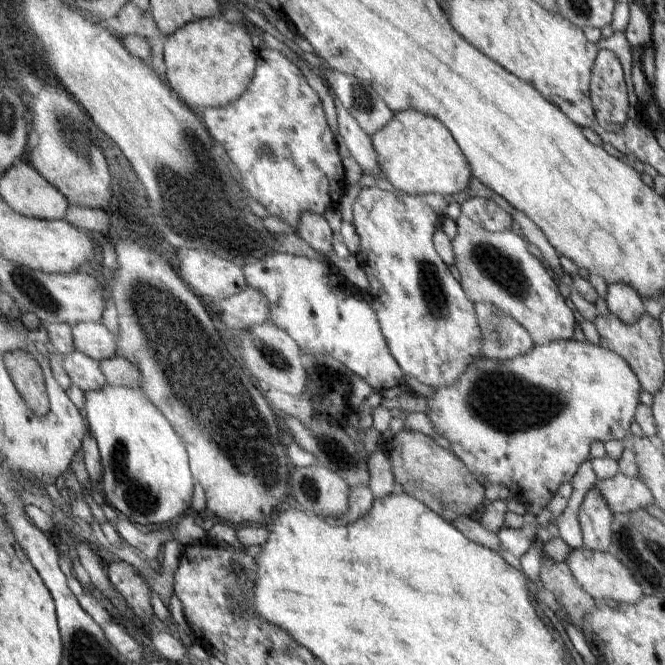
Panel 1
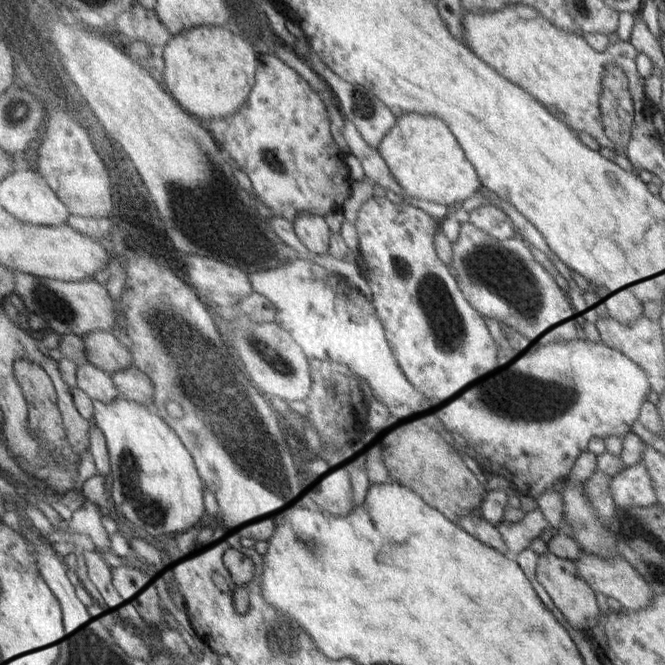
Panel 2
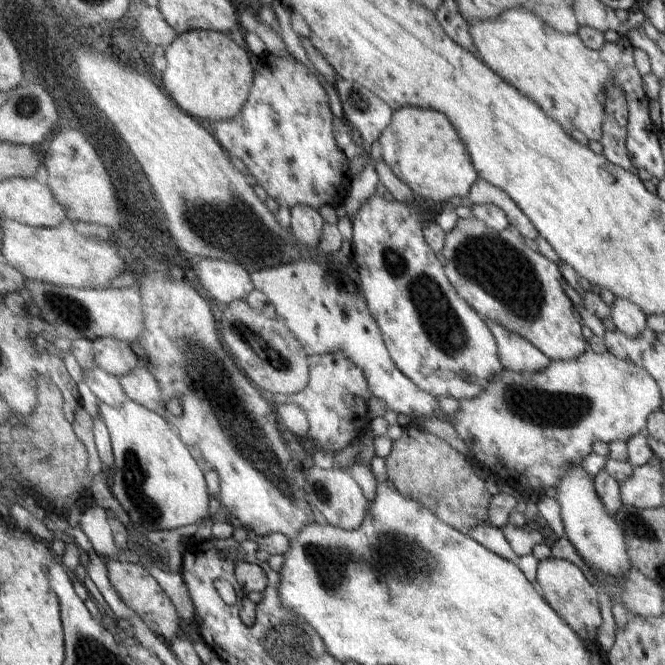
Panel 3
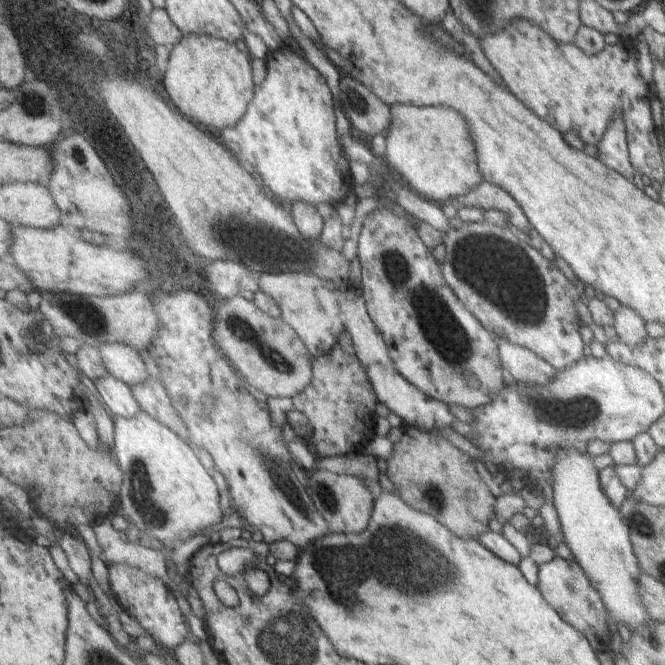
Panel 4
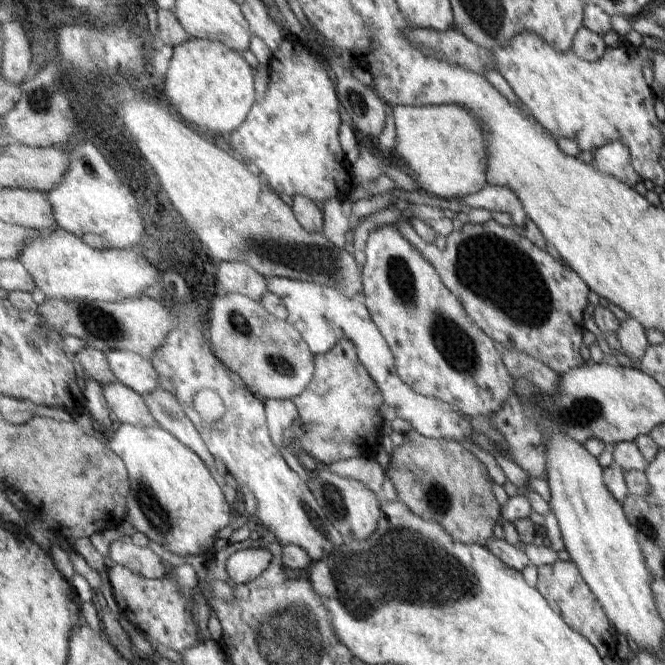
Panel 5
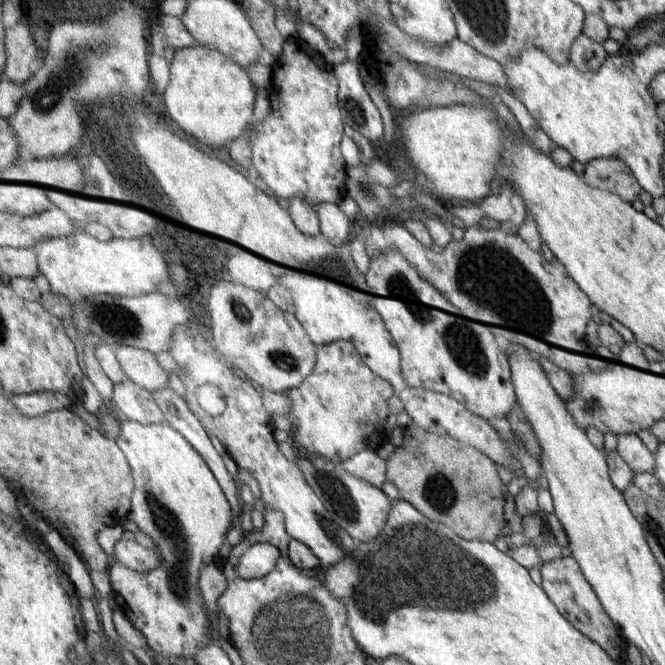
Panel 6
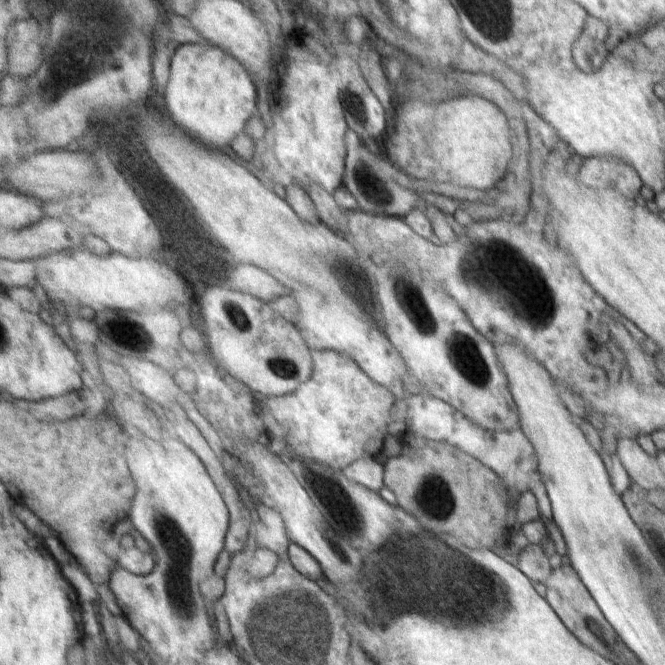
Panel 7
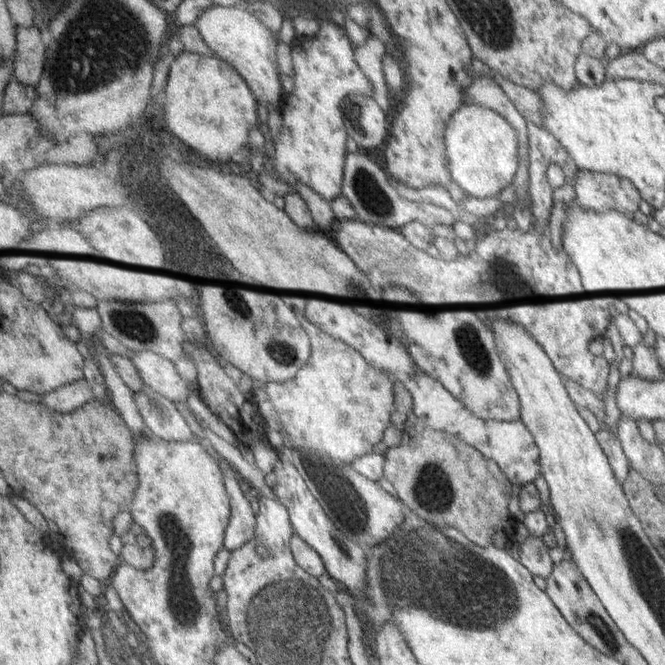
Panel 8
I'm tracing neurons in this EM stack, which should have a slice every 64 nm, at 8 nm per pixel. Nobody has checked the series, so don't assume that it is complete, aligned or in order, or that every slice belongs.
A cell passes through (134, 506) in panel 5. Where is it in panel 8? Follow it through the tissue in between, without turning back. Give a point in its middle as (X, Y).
(182, 502)

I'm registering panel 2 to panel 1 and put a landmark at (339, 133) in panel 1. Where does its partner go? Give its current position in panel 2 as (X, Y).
(342, 137)

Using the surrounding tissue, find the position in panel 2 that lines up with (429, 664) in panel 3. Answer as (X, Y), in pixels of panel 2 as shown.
(426, 660)

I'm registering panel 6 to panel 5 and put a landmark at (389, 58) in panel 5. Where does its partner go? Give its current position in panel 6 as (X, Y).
(388, 63)

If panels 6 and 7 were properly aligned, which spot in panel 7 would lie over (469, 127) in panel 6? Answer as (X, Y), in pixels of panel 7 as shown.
(470, 121)

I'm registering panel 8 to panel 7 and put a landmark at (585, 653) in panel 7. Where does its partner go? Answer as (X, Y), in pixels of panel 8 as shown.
(585, 648)

